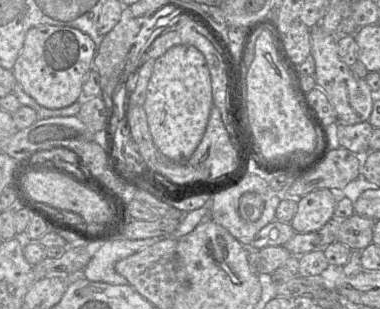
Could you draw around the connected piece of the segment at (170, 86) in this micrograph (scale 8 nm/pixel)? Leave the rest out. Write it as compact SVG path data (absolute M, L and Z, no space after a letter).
M177 45L157 58L144 103L155 146L173 161L185 161L201 142L213 106L212 84L204 55L194 46Z

